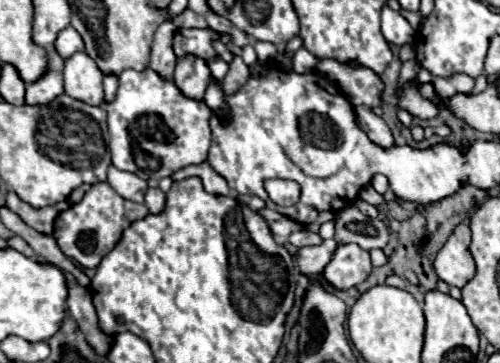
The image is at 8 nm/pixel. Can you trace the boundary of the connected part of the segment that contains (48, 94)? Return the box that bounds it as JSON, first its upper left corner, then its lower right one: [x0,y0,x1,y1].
[26,48,64,106]

